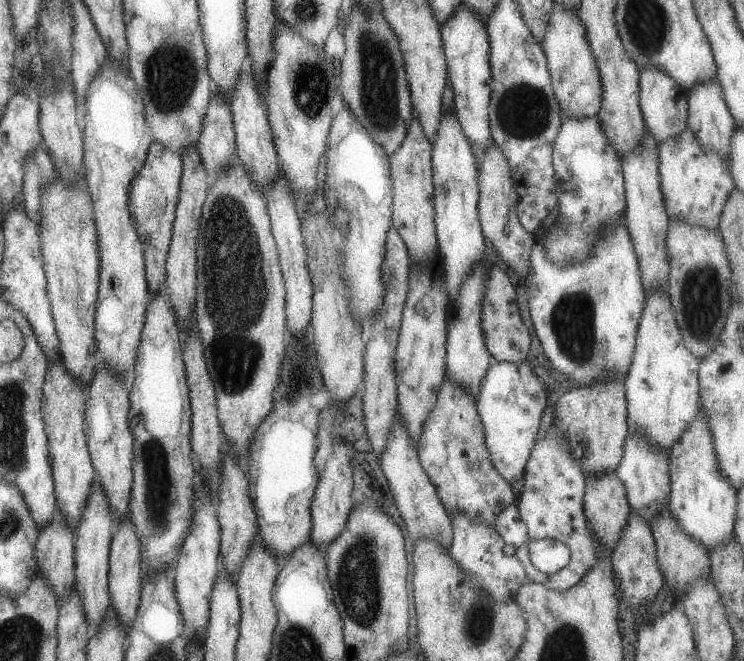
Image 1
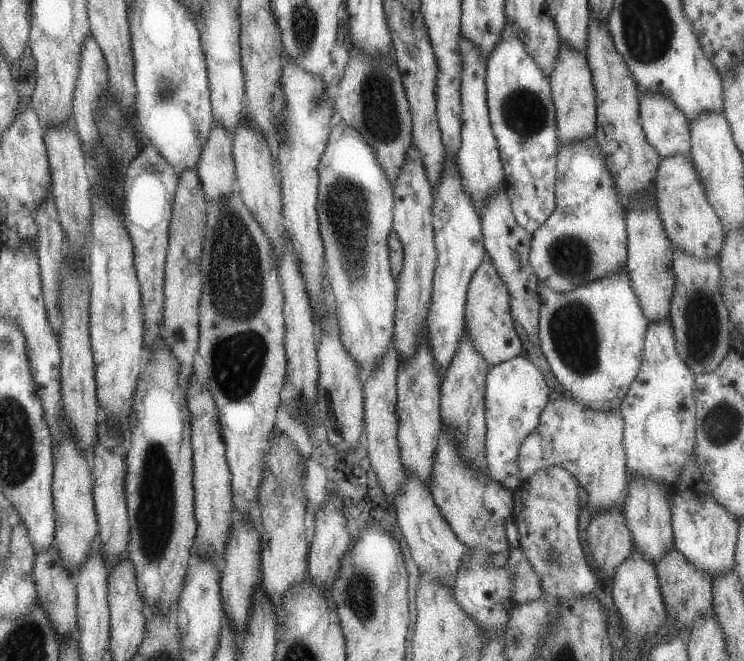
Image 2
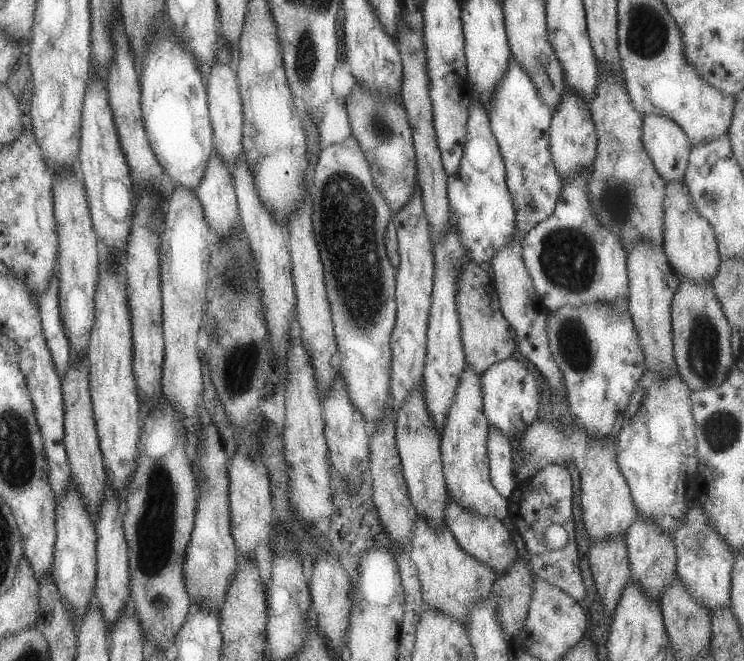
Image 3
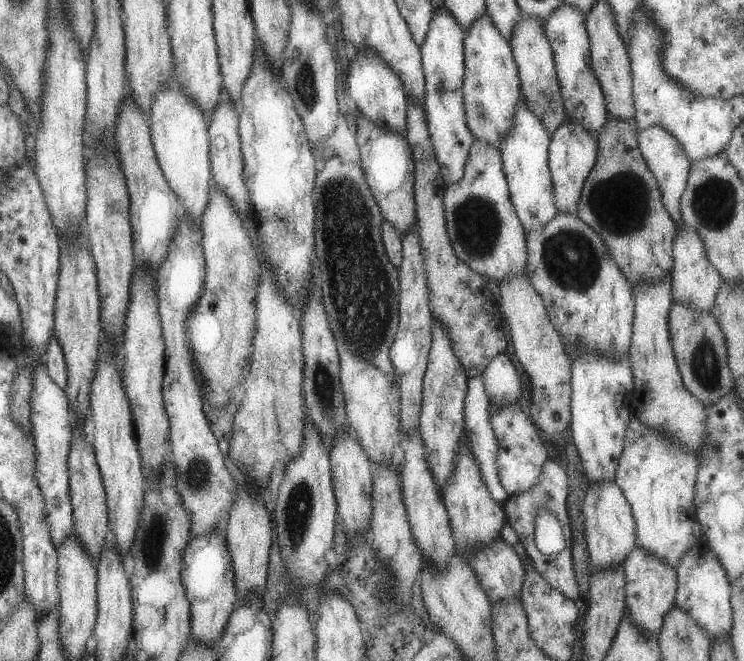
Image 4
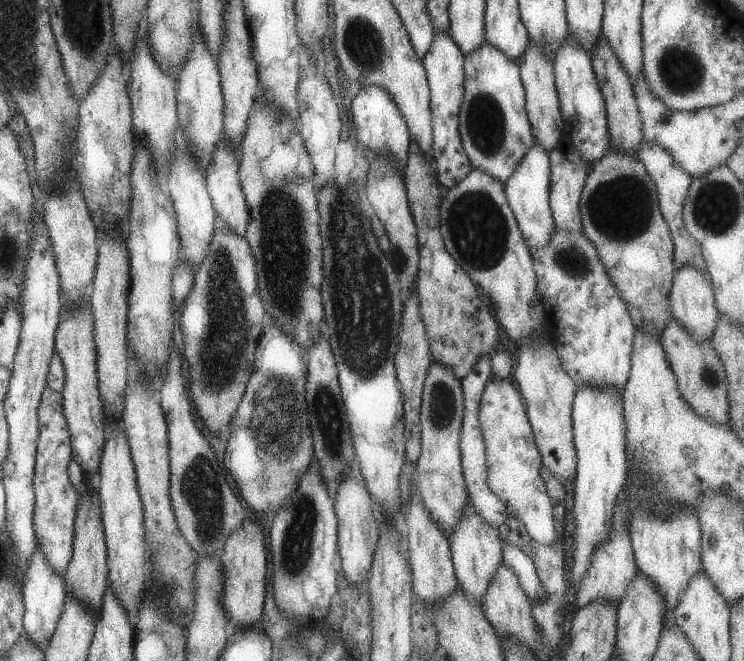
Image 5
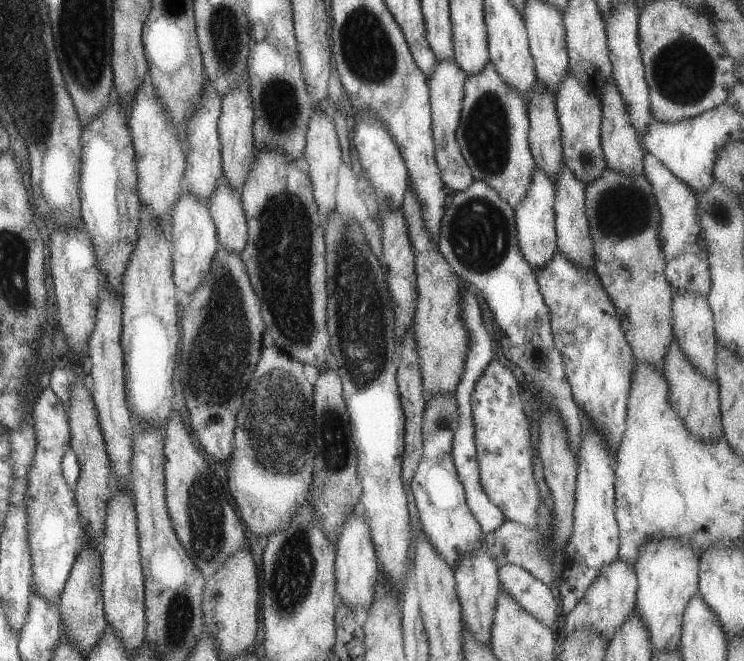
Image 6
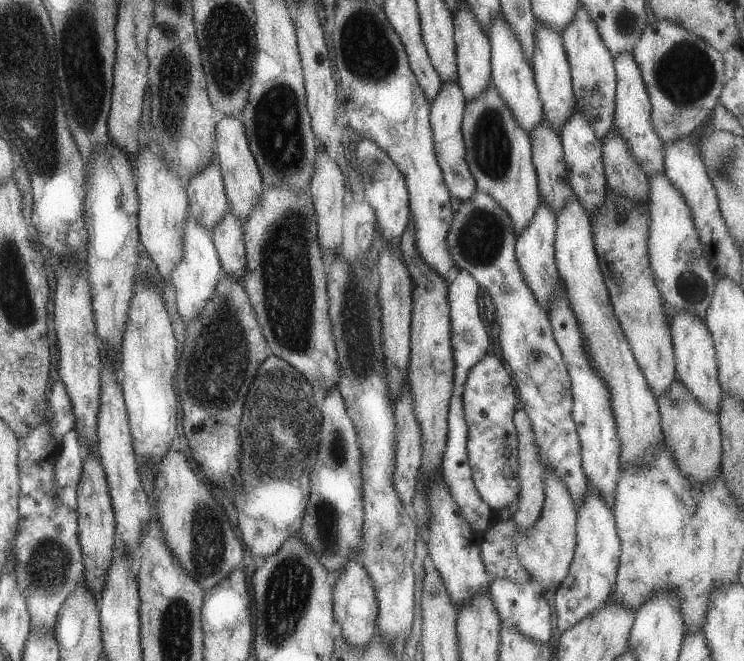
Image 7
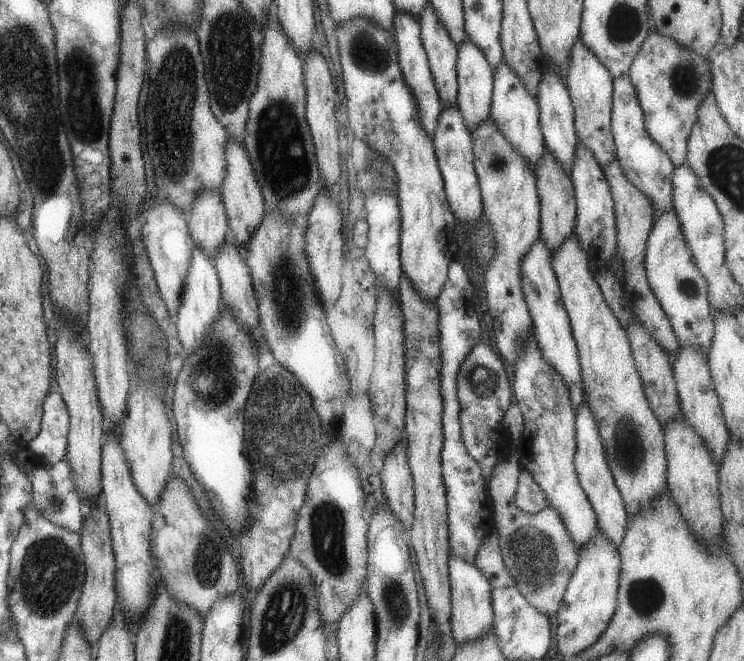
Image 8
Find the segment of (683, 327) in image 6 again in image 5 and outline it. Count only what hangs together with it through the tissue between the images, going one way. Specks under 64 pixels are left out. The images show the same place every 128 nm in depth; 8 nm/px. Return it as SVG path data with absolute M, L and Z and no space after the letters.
M685 265L675 270L667 301L671 316L686 329L695 341L703 341L712 336L718 311L714 300L714 287L708 274L706 276L703 271L692 265Z

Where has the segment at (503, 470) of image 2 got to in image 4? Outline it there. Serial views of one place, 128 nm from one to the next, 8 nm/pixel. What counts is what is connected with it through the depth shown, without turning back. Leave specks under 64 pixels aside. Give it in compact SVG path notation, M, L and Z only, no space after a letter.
M497 354L484 366L480 376L488 403L497 407L518 405L523 396L521 378L505 354Z

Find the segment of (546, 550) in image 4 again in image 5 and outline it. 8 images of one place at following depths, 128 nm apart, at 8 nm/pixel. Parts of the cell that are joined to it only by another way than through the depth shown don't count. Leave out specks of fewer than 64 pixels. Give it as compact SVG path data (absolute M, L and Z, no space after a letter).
M493 374L485 380L485 386L481 390L478 415L481 436L485 440L485 484L503 501L507 514L521 520L529 538L541 546L553 546L555 542L560 542L555 536L553 505L539 474L543 467L541 455L535 446L526 408L521 404L519 394L511 384L511 379L497 378Z

